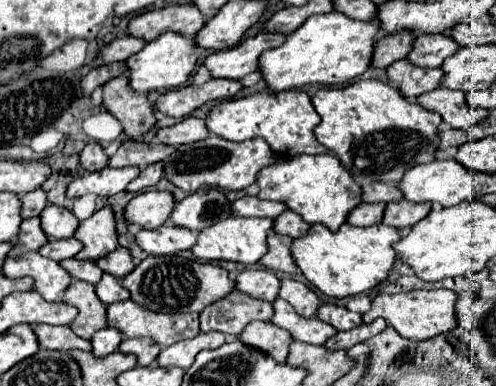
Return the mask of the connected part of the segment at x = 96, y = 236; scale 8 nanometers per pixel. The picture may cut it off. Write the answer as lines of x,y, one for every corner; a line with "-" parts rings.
109,206
97,210
91,218
83,220
73,238
83,244
83,250
75,256
79,260
97,260
117,248
117,230
113,210

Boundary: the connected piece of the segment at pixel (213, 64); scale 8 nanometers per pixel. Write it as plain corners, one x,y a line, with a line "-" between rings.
261,32
253,38
241,40
237,46
213,52
203,60
203,66
209,70
211,78
227,78
227,80
241,80
243,76
257,72
257,58
261,52
269,48
277,48
285,42
283,34
269,34

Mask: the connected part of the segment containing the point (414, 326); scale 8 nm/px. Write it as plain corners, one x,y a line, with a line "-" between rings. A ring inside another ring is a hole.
413,290
405,294
379,294
371,300
371,310
363,314
363,324
373,322
375,318
385,318
385,322
393,326
403,338
411,342
421,342
437,334
449,332
457,326
455,302
457,294
451,290

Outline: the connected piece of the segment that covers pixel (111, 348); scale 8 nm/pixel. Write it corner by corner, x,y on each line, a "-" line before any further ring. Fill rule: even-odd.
103,328
97,334
93,334
93,338
91,338
91,346
93,346
91,354
97,356
97,358
103,358
103,356
115,352
117,346
119,346
119,342
121,342
121,332

